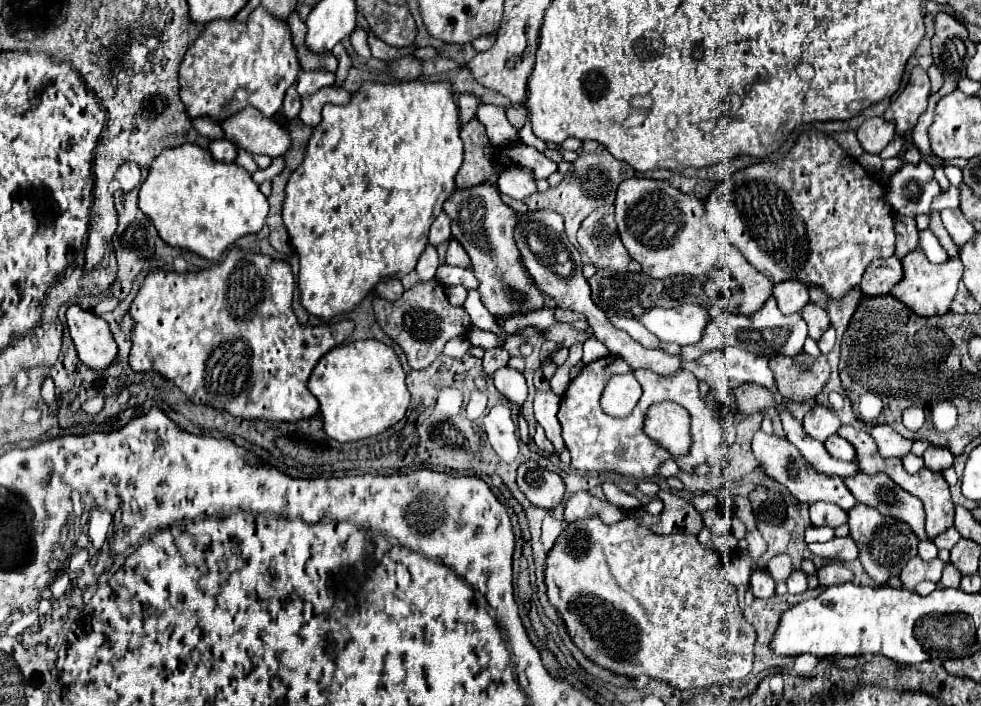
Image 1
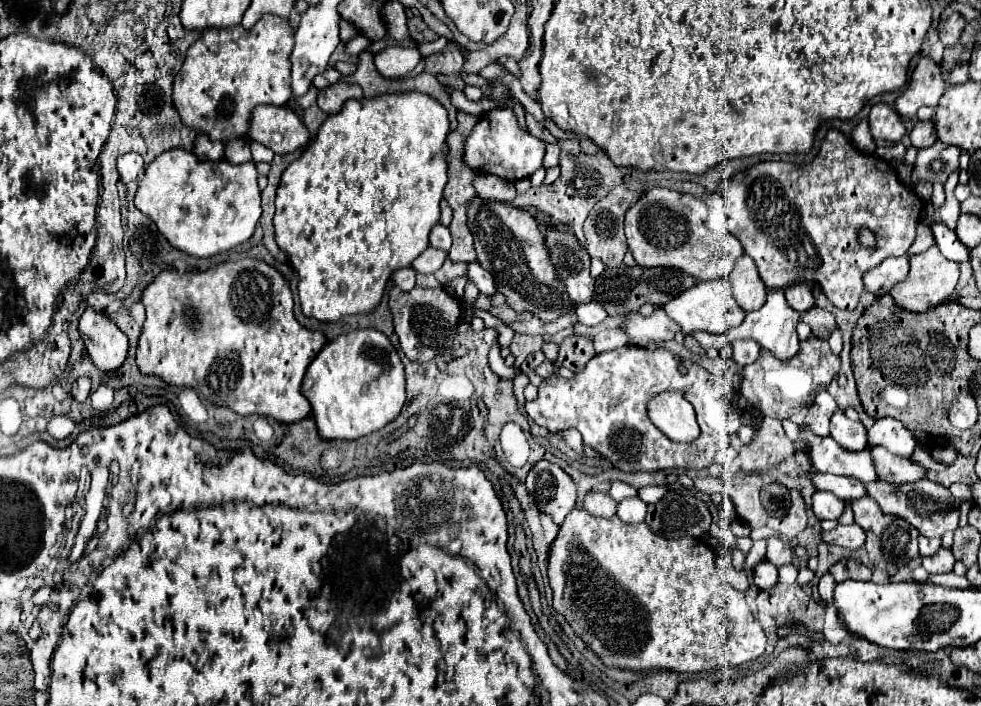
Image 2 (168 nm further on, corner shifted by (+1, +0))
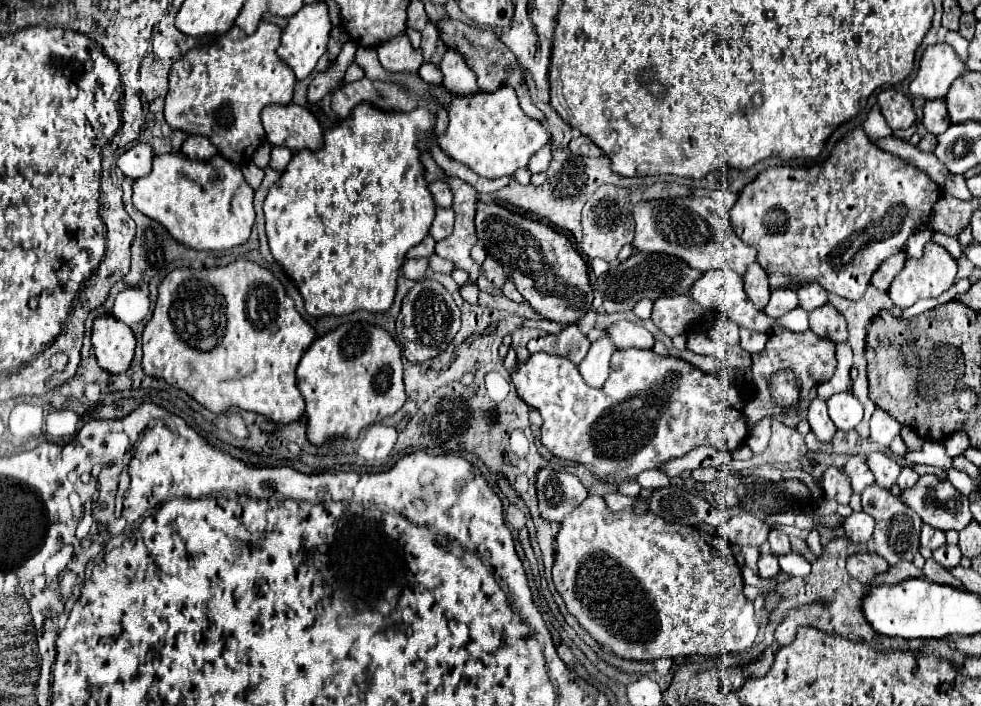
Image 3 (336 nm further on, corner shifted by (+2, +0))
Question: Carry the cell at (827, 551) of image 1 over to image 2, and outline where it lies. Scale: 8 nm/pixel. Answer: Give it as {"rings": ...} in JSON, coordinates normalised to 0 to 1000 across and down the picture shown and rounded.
{"rings":[[[873,741],[869,744],[856,744],[848,752],[840,752],[838,755],[838,766],[844,772],[854,772],[860,778],[877,778],[881,772],[883,758],[879,755],[879,746],[875,746]]]}

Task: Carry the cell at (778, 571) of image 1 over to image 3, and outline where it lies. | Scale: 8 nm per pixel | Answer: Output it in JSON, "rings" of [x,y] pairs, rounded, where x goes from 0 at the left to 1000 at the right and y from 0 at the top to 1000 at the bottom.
{"rings":[[[788,749],[786,758],[784,758],[784,772],[786,772],[786,780],[790,786],[800,786],[806,780],[806,772],[804,772],[804,761],[802,755],[798,755],[796,749]]]}

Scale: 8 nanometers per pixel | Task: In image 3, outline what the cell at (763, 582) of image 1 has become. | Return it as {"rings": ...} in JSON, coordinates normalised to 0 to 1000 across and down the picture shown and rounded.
{"rings":[[[788,783],[774,789],[774,814],[778,820],[788,820],[794,814],[794,809],[796,809],[796,803],[794,803],[792,789]]]}

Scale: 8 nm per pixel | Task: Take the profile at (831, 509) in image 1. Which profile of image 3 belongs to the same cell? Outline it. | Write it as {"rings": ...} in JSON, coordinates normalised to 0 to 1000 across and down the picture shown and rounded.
{"rings":[[[845,661],[837,676],[837,687],[845,710],[853,710],[857,715],[865,712],[870,693],[865,690],[865,678],[861,678],[861,667],[857,667],[857,661]]]}

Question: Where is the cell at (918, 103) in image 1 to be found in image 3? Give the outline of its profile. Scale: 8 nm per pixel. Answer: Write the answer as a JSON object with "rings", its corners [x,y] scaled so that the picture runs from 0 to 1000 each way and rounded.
{"rings":[[[953,61],[947,64],[939,81],[937,89],[937,103],[935,109],[929,115],[929,135],[931,137],[941,137],[941,140],[961,140],[967,129],[967,123],[971,120],[973,112],[978,112],[984,101],[984,89],[978,84],[978,78],[971,72],[969,64],[965,61]]]}

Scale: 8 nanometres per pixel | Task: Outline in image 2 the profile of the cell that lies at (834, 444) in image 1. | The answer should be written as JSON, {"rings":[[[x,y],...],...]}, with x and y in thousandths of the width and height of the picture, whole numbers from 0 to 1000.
{"rings":[[[854,579],[850,585],[850,593],[846,596],[846,616],[856,633],[862,633],[866,639],[879,639],[885,633],[881,602],[862,593],[858,579]]]}

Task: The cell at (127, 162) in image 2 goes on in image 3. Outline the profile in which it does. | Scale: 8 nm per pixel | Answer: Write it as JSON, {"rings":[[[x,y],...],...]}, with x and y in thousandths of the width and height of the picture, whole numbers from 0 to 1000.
{"rings":[[[140,203],[119,225],[119,237],[134,254],[142,254],[154,242],[158,217],[152,203]]]}

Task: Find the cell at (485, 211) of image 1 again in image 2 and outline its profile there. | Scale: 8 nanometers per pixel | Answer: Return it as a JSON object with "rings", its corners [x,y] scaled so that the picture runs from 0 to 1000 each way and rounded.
{"rings":[[[485,279],[477,290],[475,307],[479,330],[483,336],[487,373],[504,390],[504,404],[508,415],[516,421],[516,429],[526,443],[542,443],[552,455],[565,455],[585,438],[573,404],[567,398],[565,378],[561,375],[555,350],[555,333],[548,324],[546,310],[538,299],[526,296],[520,288]]]}

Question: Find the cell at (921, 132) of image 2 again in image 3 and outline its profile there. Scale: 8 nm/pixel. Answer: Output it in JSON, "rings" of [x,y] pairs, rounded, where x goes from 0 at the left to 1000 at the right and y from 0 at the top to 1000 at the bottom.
{"rings":[[[947,140],[947,146],[941,149],[941,177],[951,191],[961,188],[969,177],[961,140]]]}

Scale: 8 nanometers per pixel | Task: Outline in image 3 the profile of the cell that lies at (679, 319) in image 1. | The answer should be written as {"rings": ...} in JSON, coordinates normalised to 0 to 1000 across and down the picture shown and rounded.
{"rings":[[[729,381],[719,387],[706,407],[704,407],[704,421],[708,424],[708,429],[717,432],[719,438],[733,438],[737,441],[741,449],[745,449],[753,463],[764,463],[764,466],[774,466],[774,469],[786,469],[794,460],[784,458],[784,449],[776,441],[772,441],[768,435],[768,429],[764,426],[759,409],[757,409],[757,392],[751,390],[747,381]]]}

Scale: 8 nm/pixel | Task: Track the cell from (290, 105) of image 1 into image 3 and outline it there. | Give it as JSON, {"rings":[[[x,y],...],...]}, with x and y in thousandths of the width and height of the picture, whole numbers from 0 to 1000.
{"rings":[[[323,1],[319,7],[309,7],[303,21],[299,21],[293,33],[293,38],[286,47],[286,61],[282,67],[282,78],[286,86],[291,86],[303,106],[303,112],[311,112],[325,81],[333,72],[335,61],[335,44],[337,44],[337,30],[335,30],[335,13],[329,1]]]}

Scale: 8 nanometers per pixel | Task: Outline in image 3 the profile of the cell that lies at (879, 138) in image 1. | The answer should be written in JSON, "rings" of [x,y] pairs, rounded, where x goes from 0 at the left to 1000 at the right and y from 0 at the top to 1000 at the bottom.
{"rings":[[[902,126],[896,132],[896,146],[898,146],[898,157],[904,169],[904,177],[912,186],[912,183],[925,183],[931,177],[933,171],[933,154],[931,154],[931,143],[910,126]]]}

